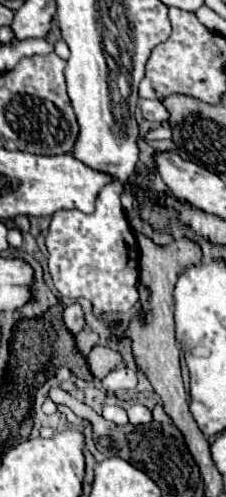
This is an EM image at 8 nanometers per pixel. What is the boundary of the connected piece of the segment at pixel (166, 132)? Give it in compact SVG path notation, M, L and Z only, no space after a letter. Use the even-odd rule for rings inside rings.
M161 124L161 126L155 126L155 128L151 128L151 130L145 134L145 140L161 140L171 138L172 130L169 128L169 124Z

